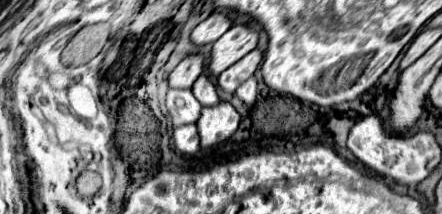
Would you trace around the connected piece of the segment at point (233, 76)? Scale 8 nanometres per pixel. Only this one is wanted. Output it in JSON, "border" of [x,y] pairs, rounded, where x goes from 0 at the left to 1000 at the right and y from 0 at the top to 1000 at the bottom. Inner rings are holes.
{"border":[[[579,224],[579,234],[561,243],[552,271],[543,271],[534,299],[525,299],[520,318],[511,318],[493,355],[493,393],[511,430],[529,430],[548,383],[557,383],[579,336],[579,318],[584,318],[588,290],[593,290],[593,234]]]}

